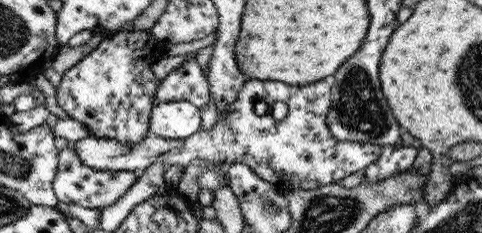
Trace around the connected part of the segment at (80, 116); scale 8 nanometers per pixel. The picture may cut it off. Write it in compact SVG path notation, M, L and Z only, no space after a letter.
M123 30L107 37L89 56L76 63L63 76L57 85L57 102L70 118L73 118L89 128L91 135L115 138L124 145L140 143L150 132L150 115L153 113L155 96L159 93L161 79L157 79L151 70L151 65L166 57L168 43L156 39L149 30Z

